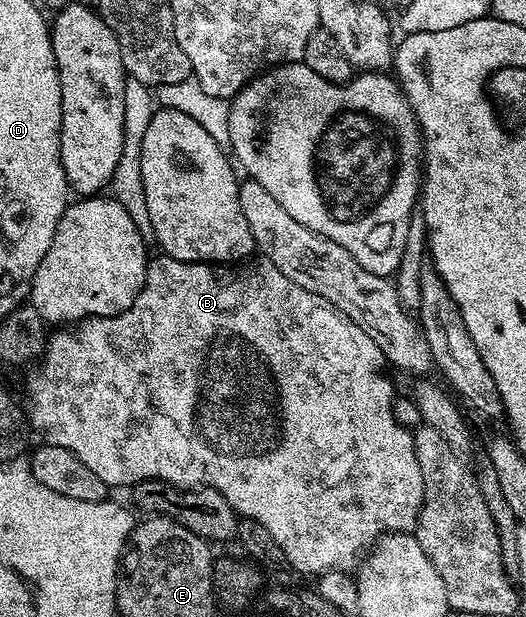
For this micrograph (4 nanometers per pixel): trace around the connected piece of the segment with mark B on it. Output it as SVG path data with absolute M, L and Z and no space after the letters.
M158 257L148 261L145 284L128 310L112 318L89 318L74 328L56 329L59 331L48 337L43 357L27 378L27 394L31 397L29 422L43 433L42 441L73 452L109 488L130 488L136 482L154 480L180 488L221 492L240 518L257 520L269 531L273 540L281 544L286 565L299 574L354 571L365 552L383 535L414 531L423 503L421 464L417 464L414 433L395 422L395 386L387 375L389 363L381 348L329 300L301 288L301 284L293 284L268 258L260 257L259 262L251 260L246 264L212 264Z

